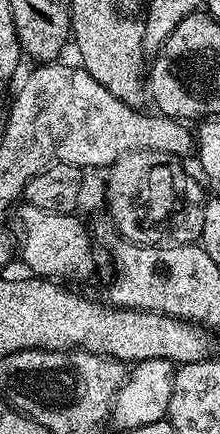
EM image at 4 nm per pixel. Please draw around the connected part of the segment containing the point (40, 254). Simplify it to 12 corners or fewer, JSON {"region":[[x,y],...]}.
{"region":[[25,204],[19,258],[46,280],[89,278],[93,238],[76,213]]}

